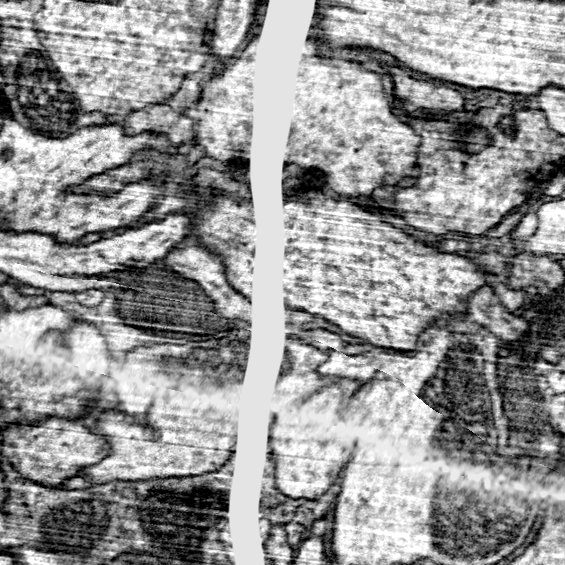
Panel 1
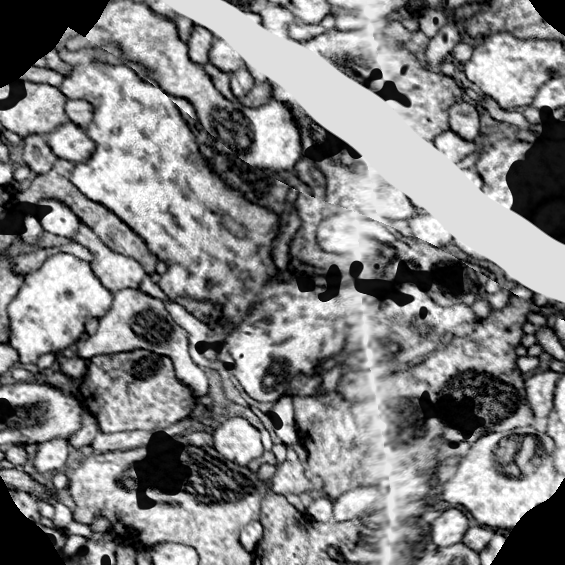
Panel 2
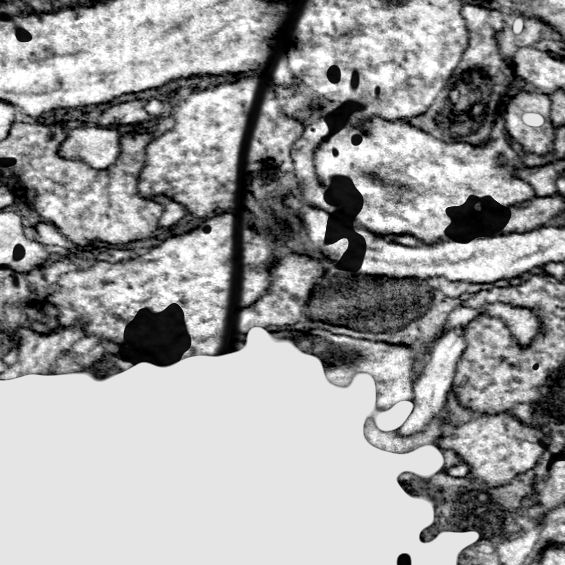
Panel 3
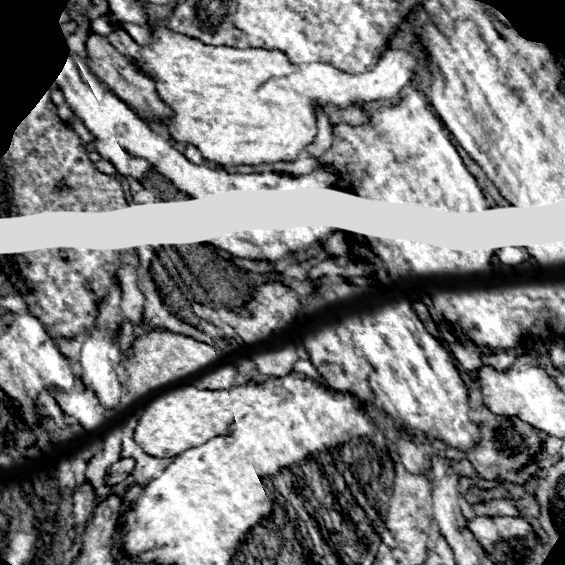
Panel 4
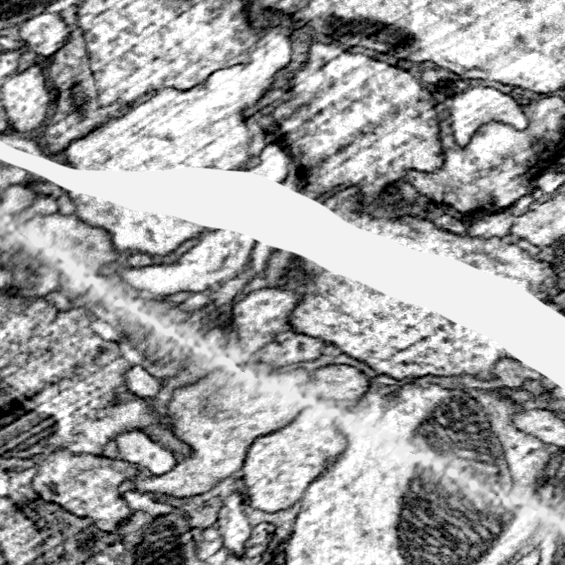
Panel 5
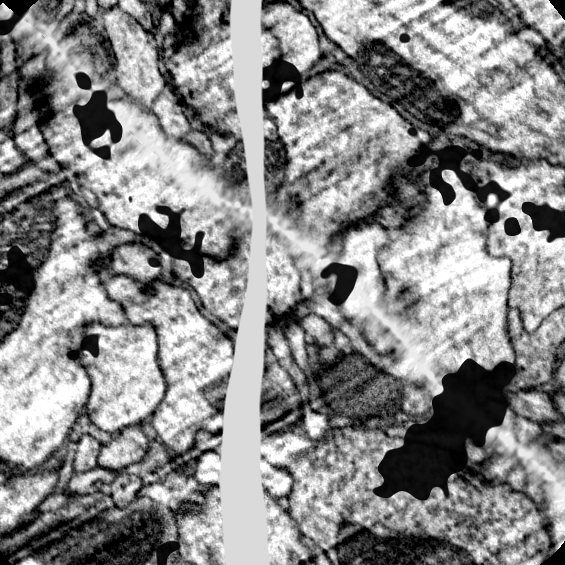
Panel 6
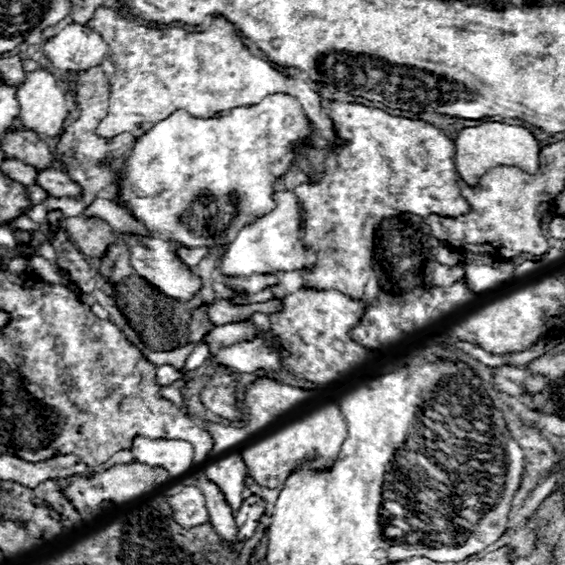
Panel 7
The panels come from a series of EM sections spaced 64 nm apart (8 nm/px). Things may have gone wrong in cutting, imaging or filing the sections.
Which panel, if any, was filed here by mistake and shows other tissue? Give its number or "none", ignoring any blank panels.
2

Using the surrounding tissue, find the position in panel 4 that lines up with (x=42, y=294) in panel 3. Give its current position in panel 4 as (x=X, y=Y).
(x=469, y=416)

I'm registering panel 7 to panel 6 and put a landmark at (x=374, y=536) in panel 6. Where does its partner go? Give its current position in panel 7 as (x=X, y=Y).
(x=38, y=402)

